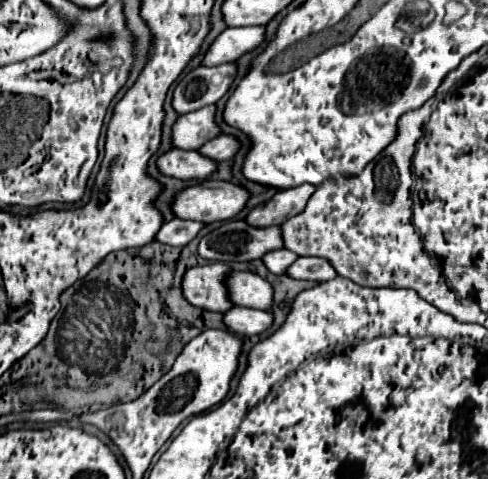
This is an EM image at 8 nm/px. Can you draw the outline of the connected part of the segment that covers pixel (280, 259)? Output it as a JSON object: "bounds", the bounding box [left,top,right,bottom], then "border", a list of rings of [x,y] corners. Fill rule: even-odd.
{"bounds":[261,248,297,274],"border":[[[281,248],[281,250],[275,250],[275,252],[267,252],[261,260],[263,260],[263,264],[267,266],[269,272],[285,274],[285,270],[297,260],[297,256],[293,252],[289,252],[289,250]]]}

